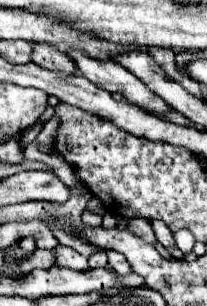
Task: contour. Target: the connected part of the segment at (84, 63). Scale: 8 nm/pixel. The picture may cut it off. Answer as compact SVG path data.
M69 50L67 56L75 62L75 66L81 70L81 74L91 80L97 88L103 88L107 92L121 92L127 102L151 108L157 114L169 112L171 108L157 98L147 86L143 86L141 80L137 80L129 70L119 66L117 62L101 62L85 54L83 50Z

